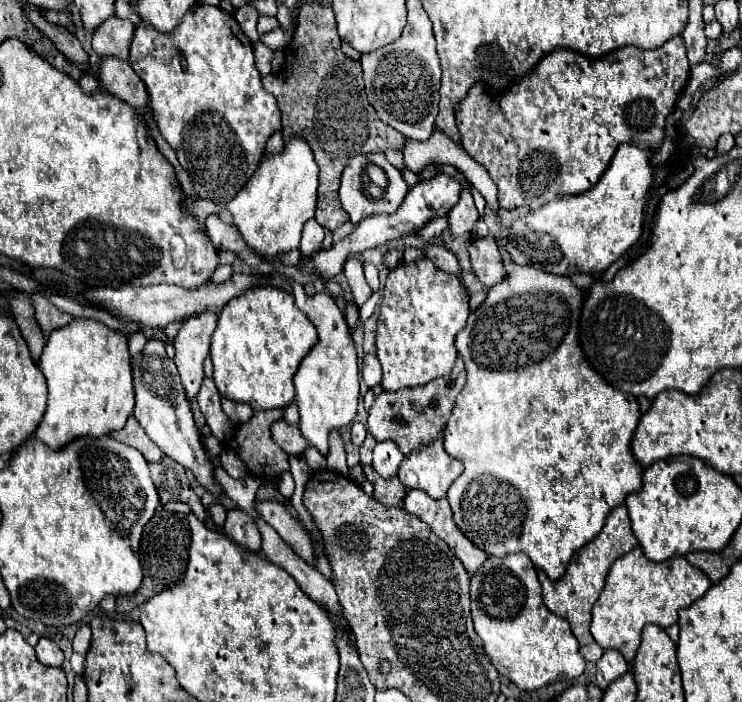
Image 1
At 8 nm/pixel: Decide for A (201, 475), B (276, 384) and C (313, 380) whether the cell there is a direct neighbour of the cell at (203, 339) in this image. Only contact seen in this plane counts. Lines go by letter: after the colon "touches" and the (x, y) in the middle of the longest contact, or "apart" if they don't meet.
A: touches (180, 379)
B: touches (212, 334)
C: apart

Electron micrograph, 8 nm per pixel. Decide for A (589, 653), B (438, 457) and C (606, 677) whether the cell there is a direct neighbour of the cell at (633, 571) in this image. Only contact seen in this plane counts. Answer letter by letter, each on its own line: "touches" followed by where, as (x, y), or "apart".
A: touches (599, 645)
B: apart
C: touches (620, 653)

